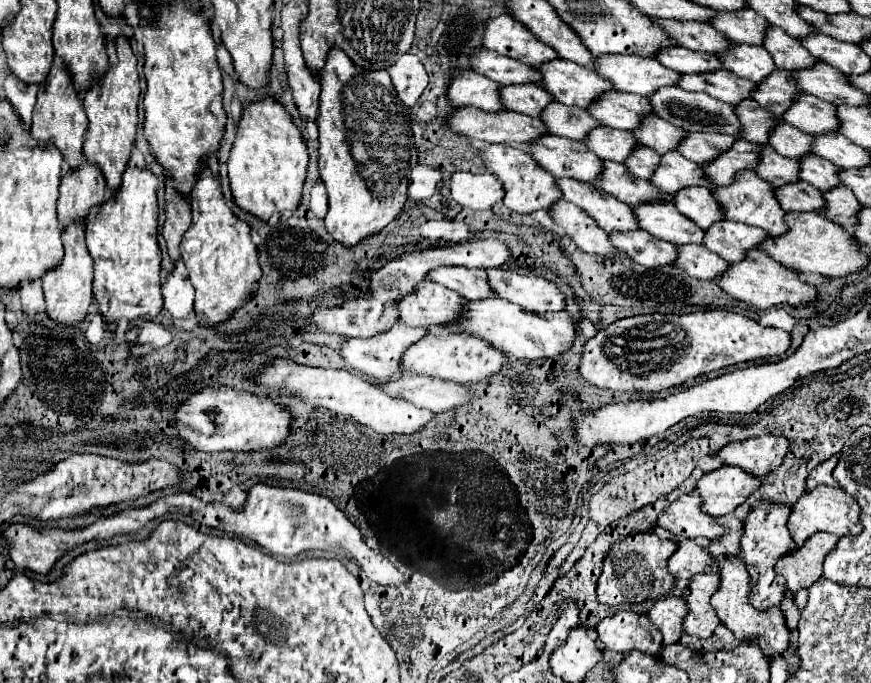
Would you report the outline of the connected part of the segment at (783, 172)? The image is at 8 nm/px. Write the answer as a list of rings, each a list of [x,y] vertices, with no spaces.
[[[765,144],[755,172],[775,186],[787,186],[799,180],[799,160],[783,158],[769,144]]]

